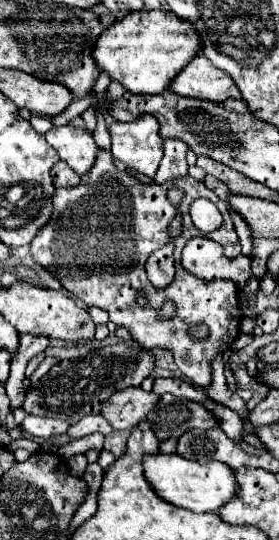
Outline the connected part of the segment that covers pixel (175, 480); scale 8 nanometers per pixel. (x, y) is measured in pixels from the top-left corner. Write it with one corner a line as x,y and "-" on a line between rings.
155,454
143,458
143,468
149,484
163,500
191,512
219,512
219,508
223,508
223,504
227,504
235,496
235,492
239,492
235,470
227,468
227,464
211,462
207,466
201,466
177,454

